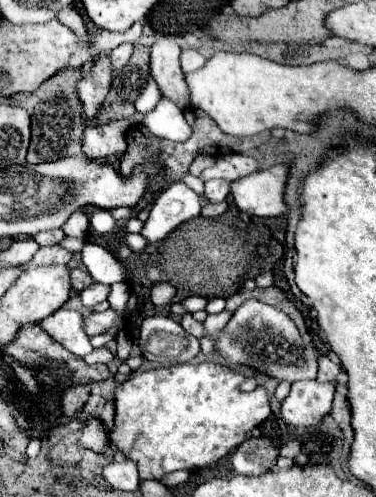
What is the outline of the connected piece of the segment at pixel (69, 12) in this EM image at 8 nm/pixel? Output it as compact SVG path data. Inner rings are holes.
M65 7L65 9L61 9L59 11L59 15L57 15L57 19L63 23L63 25L67 25L69 29L73 29L79 37L85 37L85 25L83 25L83 19L81 19L81 15L73 9L73 7Z

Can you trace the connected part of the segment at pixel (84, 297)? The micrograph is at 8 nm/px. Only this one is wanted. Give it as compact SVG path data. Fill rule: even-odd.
M93 283L89 285L87 289L81 291L81 301L85 307L95 307L97 303L105 301L107 295L109 295L109 285L103 285L103 283Z

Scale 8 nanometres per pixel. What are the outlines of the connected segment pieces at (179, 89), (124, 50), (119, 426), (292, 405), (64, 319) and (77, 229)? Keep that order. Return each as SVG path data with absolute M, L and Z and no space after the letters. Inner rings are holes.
M161 37L151 47L149 67L161 93L185 109L189 107L189 91L179 65L179 55L181 47L171 37Z
M123 43L123 45L119 45L117 49L113 49L113 53L109 53L115 75L117 75L117 73L119 73L119 69L129 61L131 53L133 53L133 45L131 45L131 43Z
M213 361L137 371L115 389L115 427L111 431L111 443L137 463L139 479L161 479L165 473L177 469L209 467L239 447L247 431L263 423L271 413L267 389L257 387L251 393L243 393L241 383L245 379L243 373Z
M297 381L291 385L287 399L281 403L285 423L293 427L313 427L323 415L331 411L335 383Z
M59 309L53 315L45 317L41 321L41 327L65 349L75 353L77 357L83 357L91 353L91 343L89 337L85 335L85 325L83 325L83 315L73 309Z
M75 211L71 215L71 219L63 225L63 231L69 235L69 237L85 237L87 235L87 227L89 227L89 219L83 211Z

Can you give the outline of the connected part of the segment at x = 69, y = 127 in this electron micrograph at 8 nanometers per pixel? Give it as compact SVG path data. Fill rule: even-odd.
M61 71L45 81L35 93L17 93L9 99L11 105L23 107L31 115L31 145L27 153L27 163L43 163L43 161L57 161L69 155L83 155L81 153L81 133L85 127L81 105L75 93L75 83L79 81L81 71Z

